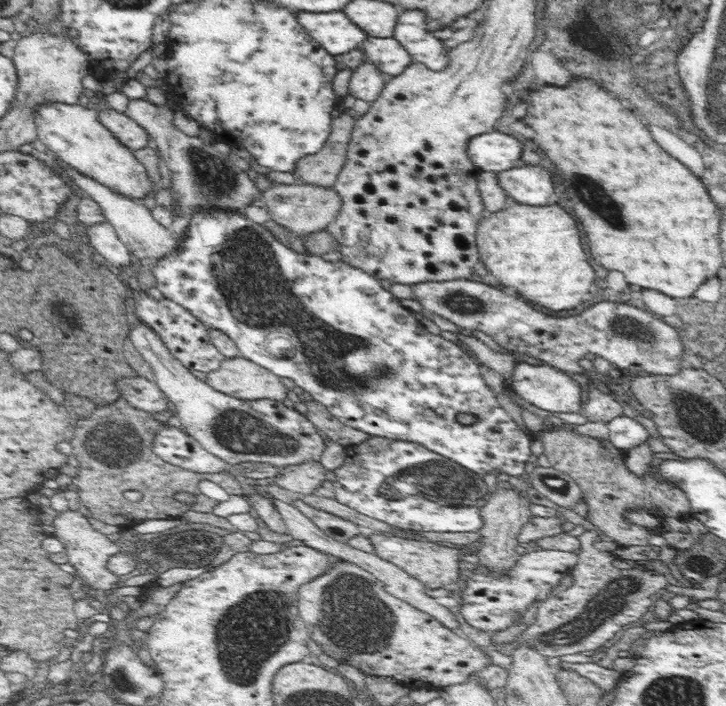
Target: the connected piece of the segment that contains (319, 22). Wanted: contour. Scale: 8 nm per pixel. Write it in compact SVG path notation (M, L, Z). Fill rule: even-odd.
M300 12L298 22L330 54L346 54L354 48L360 49L360 44L368 38L366 32L356 26L344 12Z

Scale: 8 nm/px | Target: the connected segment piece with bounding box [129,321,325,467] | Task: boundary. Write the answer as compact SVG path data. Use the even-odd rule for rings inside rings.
M140 321L130 330L129 338L137 348L136 352L153 370L155 383L176 406L181 426L204 450L223 460L229 467L240 462L286 467L306 461L320 462L325 440L306 415L286 407L279 400L242 400L218 392L206 381L194 376L170 353L162 338Z

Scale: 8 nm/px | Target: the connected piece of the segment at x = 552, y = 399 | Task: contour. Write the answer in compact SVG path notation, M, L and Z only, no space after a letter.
M520 362L514 368L512 380L508 380L506 386L526 402L530 402L530 404L542 408L542 410L548 410L548 412L579 412L582 408L581 385L574 378L571 378L568 373L550 365Z

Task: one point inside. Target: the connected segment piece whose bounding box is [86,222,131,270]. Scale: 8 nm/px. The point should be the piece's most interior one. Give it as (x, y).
(103, 238)

